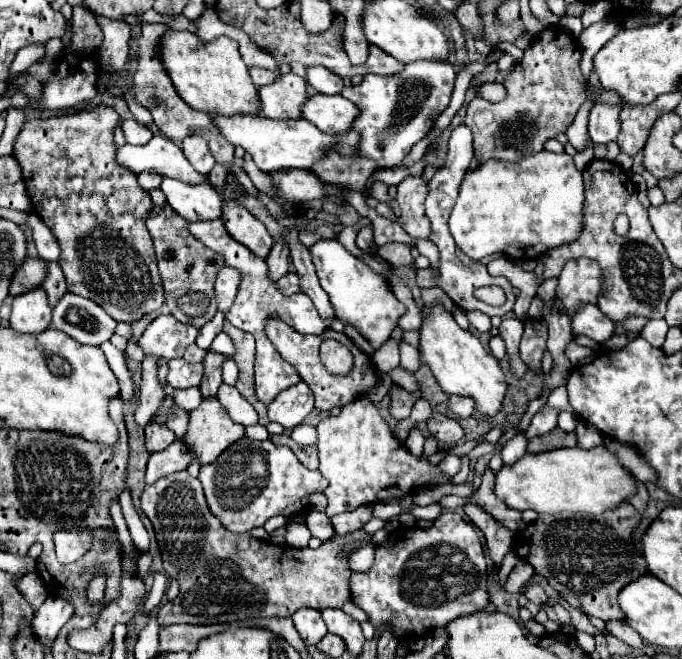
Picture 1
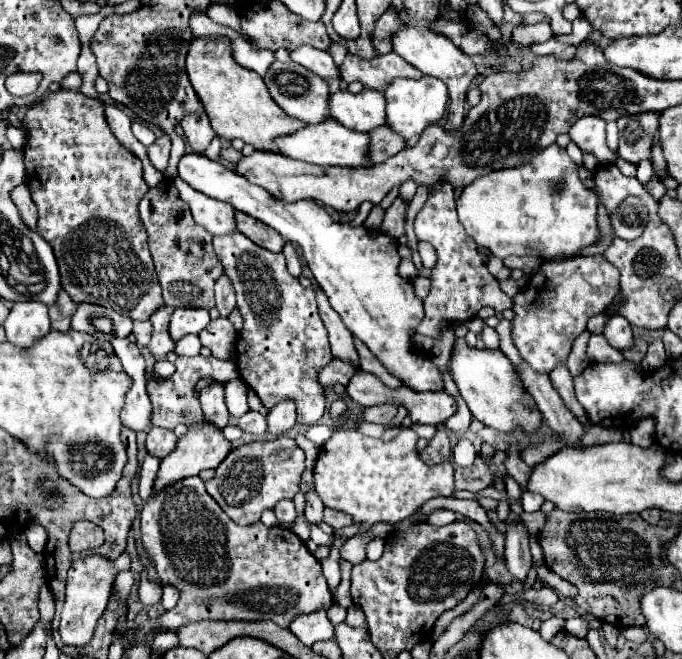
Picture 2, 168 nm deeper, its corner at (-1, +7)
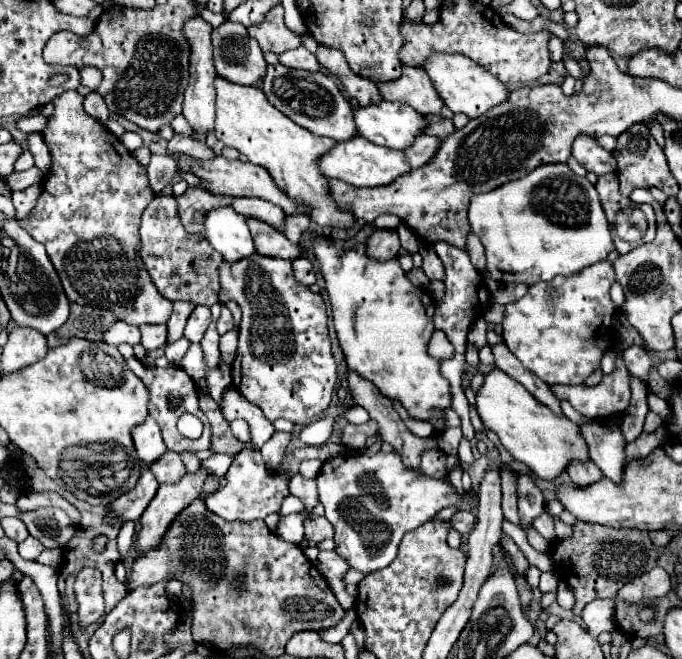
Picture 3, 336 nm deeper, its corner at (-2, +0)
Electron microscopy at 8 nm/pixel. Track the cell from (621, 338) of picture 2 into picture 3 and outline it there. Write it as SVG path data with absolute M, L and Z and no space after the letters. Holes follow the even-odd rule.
M629 347L627 351L623 351L623 357L625 357L625 365L629 369L629 373L633 377L637 377L639 381L643 383L649 383L649 371L653 367L653 361L651 357L647 355L647 351L643 347Z

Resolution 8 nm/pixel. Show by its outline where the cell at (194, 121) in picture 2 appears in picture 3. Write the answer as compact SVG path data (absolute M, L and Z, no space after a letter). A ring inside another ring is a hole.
M193 17L193 19L187 19L183 31L185 31L185 39L189 41L189 47L191 47L189 87L185 89L183 115L191 123L195 135L203 139L209 131L213 131L213 123L215 123L215 87L213 87L213 81L215 81L217 73L213 67L213 45L211 45L213 27L203 17Z

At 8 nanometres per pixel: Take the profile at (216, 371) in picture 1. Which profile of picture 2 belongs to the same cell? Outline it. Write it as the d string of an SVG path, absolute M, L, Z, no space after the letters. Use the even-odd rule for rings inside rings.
M212 382L200 392L200 404L208 422L216 424L218 428L224 428L228 424L230 414L224 402L224 386L220 382Z

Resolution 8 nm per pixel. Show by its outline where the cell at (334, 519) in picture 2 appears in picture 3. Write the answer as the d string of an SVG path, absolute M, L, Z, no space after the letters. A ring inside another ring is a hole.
M307 517L305 519L305 539L311 543L319 543L323 539L333 537L333 527L325 517Z

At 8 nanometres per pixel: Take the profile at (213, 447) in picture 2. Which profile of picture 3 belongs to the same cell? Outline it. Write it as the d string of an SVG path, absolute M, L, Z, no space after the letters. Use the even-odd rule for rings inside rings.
M199 469L195 475L187 473L175 485L159 487L157 495L145 509L145 515L141 515L141 531L137 533L137 541L135 541L139 553L153 551L161 545L161 539L169 529L169 523L173 523L173 517L177 517L181 509L189 507L189 503L199 497L205 479L207 473Z

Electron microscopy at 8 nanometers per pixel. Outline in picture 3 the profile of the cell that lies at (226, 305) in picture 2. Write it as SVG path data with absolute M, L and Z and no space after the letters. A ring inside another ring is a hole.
M223 305L221 317L219 317L219 321L217 321L217 333L223 335L223 333L227 333L227 331L231 331L231 329L233 329L233 315L231 315L231 311Z

